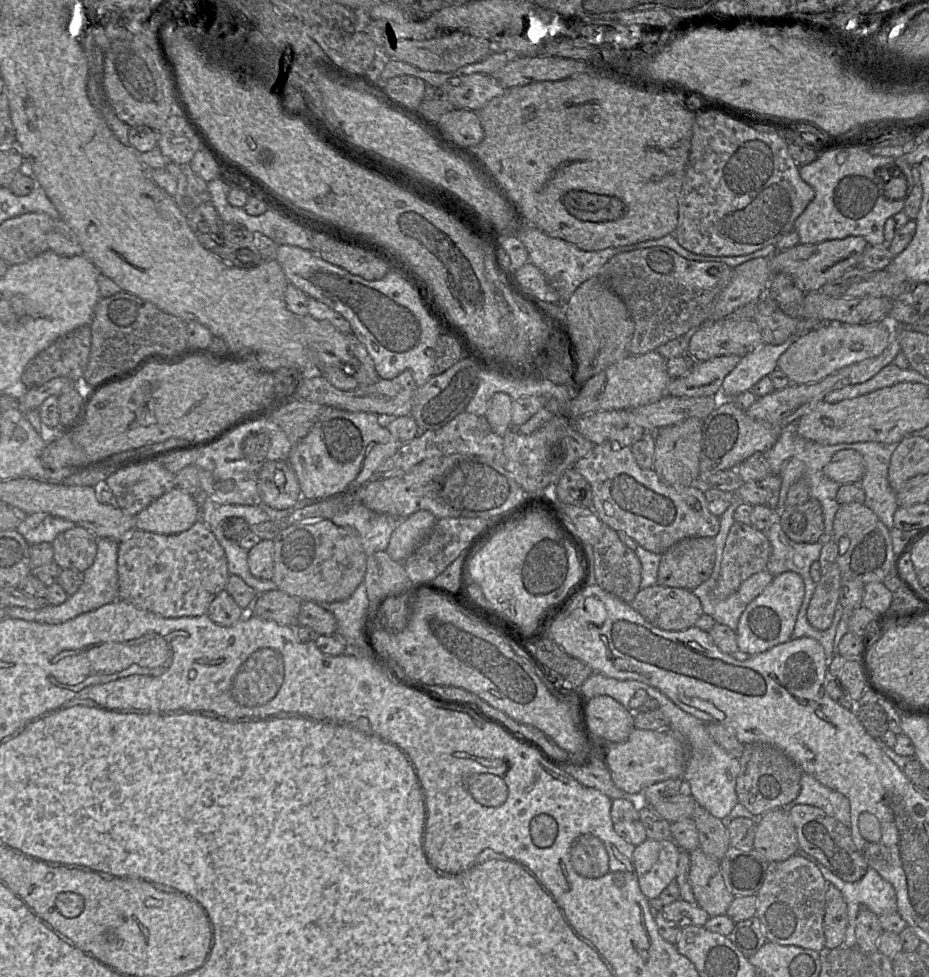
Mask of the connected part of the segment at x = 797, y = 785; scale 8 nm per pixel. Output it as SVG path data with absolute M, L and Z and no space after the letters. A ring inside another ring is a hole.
M763 742L744 744L739 758L740 770L736 779L738 802L750 813L764 813L782 808L797 798L801 789L802 769L781 749Z

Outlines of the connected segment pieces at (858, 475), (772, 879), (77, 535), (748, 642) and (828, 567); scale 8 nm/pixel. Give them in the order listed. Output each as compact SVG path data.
M840 450L824 467L824 473L839 484L859 482L865 473L865 462L856 450Z
M793 855L785 861L769 862L765 881L756 895L756 915L761 922L767 942L821 951L825 947L823 919L827 883L829 882L823 877L817 866L799 855Z
M81 526L62 532L52 542L53 561L61 569L83 573L95 560L98 539L94 533Z
M786 571L775 575L740 616L736 629L739 650L755 655L790 640L803 599L804 581L798 573Z
M832 539L825 542L819 557L821 578L807 609L809 623L819 630L826 630L830 627L839 603L841 573L837 556L838 547L835 542Z

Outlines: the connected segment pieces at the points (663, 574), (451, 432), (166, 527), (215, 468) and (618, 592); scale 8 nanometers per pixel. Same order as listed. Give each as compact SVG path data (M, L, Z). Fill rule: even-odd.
M685 538L661 554L657 584L693 590L711 576L715 558L713 538Z
M464 411L442 428L425 431L420 437L414 437L411 441L401 444L395 454L380 465L375 477L402 476L425 459L452 454L482 456L505 469L503 437L492 431L485 416L478 416Z
M173 488L134 517L135 529L174 535L190 529L201 518L201 509L193 495Z
M261 419L254 422L243 421L233 427L218 442L197 450L197 457L194 465L198 469L198 476L202 493L221 504L231 505L260 505L261 497L258 492L258 473L267 461L288 459L293 443L285 432L274 422L268 419ZM255 434L266 434L270 439L270 446L265 458L259 462L249 460L243 452L244 440Z
M605 527L602 537L592 548L596 584L620 600L631 603L640 591L641 583L641 562L635 552L626 547L620 541L617 531L610 527Z

